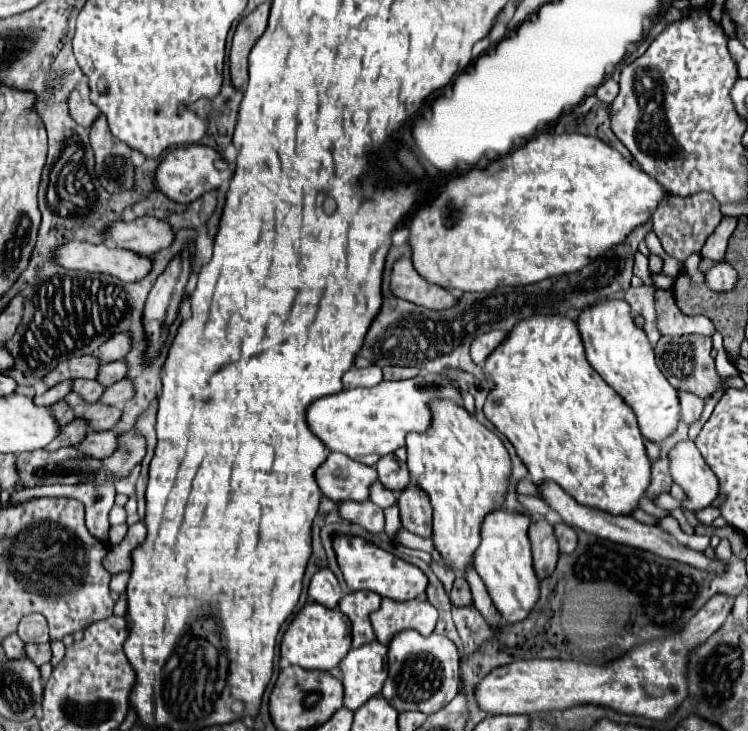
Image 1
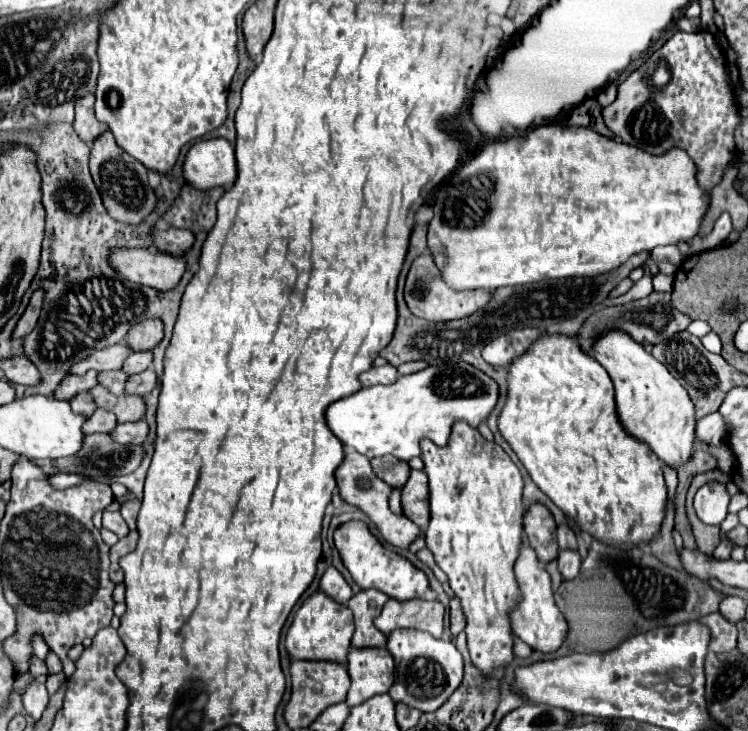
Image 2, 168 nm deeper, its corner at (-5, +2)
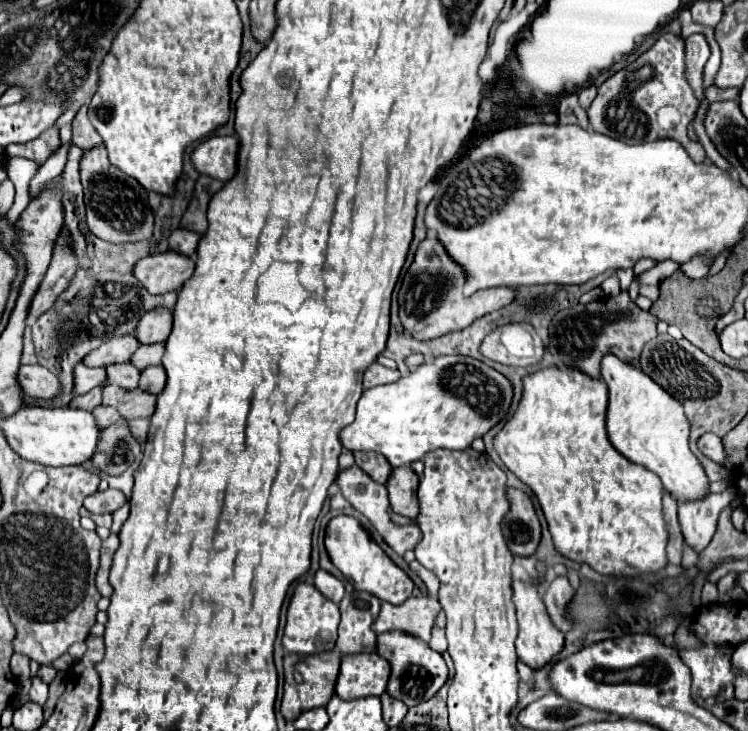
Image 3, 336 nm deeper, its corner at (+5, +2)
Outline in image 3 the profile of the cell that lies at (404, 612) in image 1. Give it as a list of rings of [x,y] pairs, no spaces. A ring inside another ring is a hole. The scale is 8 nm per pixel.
[[[432,596],[408,598],[400,606],[382,602],[380,616],[374,622],[374,632],[384,634],[390,630],[400,630],[428,642],[440,610],[440,602]]]

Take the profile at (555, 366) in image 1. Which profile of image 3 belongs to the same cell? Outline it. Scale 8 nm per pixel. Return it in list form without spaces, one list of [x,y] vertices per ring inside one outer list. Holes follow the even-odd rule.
[[[548,366],[548,368],[542,368],[542,370],[536,370],[536,372],[530,372],[522,378],[522,398],[520,398],[520,404],[518,404],[518,410],[514,412],[514,416],[506,422],[506,426],[496,434],[494,438],[494,448],[498,452],[498,456],[502,458],[504,466],[516,474],[526,486],[532,488],[532,492],[536,494],[540,506],[542,506],[542,512],[546,516],[546,522],[548,522],[548,530],[552,534],[552,540],[554,540],[554,546],[560,554],[564,554],[566,558],[570,560],[576,560],[576,562],[586,562],[590,564],[596,572],[600,574],[624,574],[624,576],[640,576],[640,574],[646,574],[646,572],[658,572],[658,570],[664,570],[664,566],[668,564],[668,558],[666,558],[666,542],[668,542],[668,532],[666,532],[666,526],[664,526],[664,518],[662,518],[662,494],[664,494],[664,488],[662,488],[662,482],[658,480],[658,476],[654,472],[650,472],[648,468],[642,468],[640,464],[634,464],[630,460],[626,460],[626,456],[622,456],[608,440],[608,434],[606,434],[606,406],[608,406],[608,388],[604,384],[604,380],[600,378],[592,378],[592,376],[586,376],[582,374],[582,370],[578,368],[556,368],[556,366]]]

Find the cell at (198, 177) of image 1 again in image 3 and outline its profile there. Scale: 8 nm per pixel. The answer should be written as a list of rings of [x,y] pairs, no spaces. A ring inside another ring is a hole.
[[[210,136],[192,150],[190,162],[198,174],[224,182],[236,172],[236,152],[236,136]]]

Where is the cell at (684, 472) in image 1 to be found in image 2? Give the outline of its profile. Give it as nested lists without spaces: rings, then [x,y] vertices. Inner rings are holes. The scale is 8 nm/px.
[[[706,484],[696,492],[694,510],[704,524],[720,526],[728,514],[730,496],[724,484]]]

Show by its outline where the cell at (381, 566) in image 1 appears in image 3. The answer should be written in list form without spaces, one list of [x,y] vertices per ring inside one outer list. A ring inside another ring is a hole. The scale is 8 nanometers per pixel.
[[[336,516],[330,520],[330,524],[326,526],[326,550],[332,564],[344,574],[344,578],[352,582],[356,590],[366,590],[390,604],[402,604],[412,596],[414,582],[410,580],[410,576],[384,554],[384,550],[352,516]]]

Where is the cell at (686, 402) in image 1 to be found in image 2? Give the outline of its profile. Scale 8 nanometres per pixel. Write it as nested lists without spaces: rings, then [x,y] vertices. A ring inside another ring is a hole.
[[[712,414],[702,418],[696,424],[696,436],[708,444],[708,446],[724,446],[726,444],[726,432],[724,432],[724,420],[720,414]]]

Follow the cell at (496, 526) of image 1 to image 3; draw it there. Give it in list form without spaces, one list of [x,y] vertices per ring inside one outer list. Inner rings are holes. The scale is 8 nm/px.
[[[514,580],[512,582],[514,592],[514,604],[518,610],[518,638],[516,638],[516,652],[518,658],[528,664],[530,668],[540,668],[546,662],[550,662],[564,646],[564,632],[554,626],[550,620],[550,614],[546,612],[546,606],[542,602],[542,596],[538,592],[538,586],[532,580]]]

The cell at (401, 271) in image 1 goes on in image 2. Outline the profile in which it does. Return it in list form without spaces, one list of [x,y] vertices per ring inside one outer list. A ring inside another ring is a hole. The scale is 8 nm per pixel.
[[[430,252],[418,256],[408,272],[406,278],[406,288],[404,288],[404,298],[406,304],[410,308],[410,312],[422,320],[428,322],[450,322],[450,320],[458,320],[458,318],[466,318],[472,312],[484,308],[490,300],[492,294],[486,290],[470,290],[470,292],[456,292],[452,288],[446,286],[440,270],[434,264],[434,258]]]

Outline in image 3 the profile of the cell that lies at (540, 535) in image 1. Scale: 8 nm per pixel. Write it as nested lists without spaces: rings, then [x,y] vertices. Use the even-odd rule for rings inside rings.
[[[508,488],[510,512],[502,522],[502,532],[508,548],[518,556],[532,556],[540,544],[540,522],[532,500],[526,492]]]

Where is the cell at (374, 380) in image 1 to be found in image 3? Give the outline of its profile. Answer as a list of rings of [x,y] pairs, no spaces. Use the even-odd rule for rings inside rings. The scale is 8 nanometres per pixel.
[[[374,362],[364,372],[364,388],[372,388],[372,386],[378,386],[378,384],[390,384],[390,382],[396,382],[398,378],[400,378],[398,370],[390,370],[390,368],[384,368],[382,364]]]

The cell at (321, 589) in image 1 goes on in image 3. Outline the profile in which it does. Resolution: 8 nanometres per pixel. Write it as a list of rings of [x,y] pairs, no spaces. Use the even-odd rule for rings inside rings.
[[[320,568],[320,570],[316,572],[314,586],[316,586],[328,600],[332,600],[334,604],[340,604],[340,600],[342,600],[342,596],[344,596],[344,584],[342,584],[338,578],[334,578],[332,574],[328,574],[326,570]]]

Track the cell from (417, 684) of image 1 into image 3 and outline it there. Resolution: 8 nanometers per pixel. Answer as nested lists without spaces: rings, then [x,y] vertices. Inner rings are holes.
[[[386,632],[378,636],[378,650],[380,656],[384,656],[390,662],[390,680],[386,686],[386,692],[394,696],[396,700],[402,700],[406,706],[418,706],[426,700],[430,700],[448,680],[448,666],[440,652],[434,652],[426,642],[402,634],[402,632]]]

